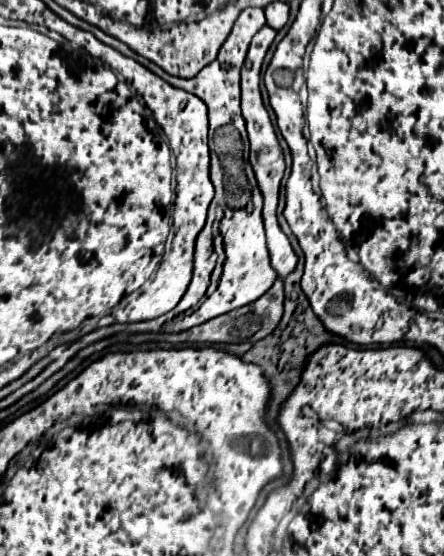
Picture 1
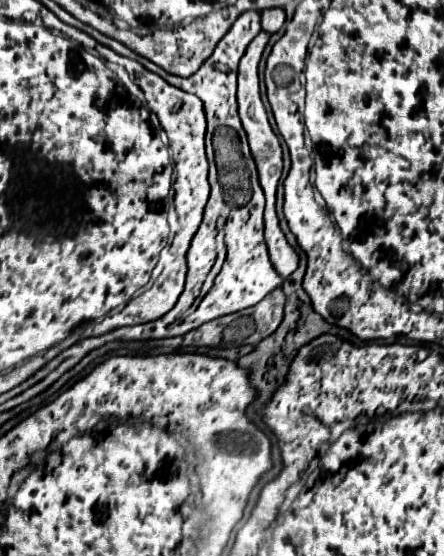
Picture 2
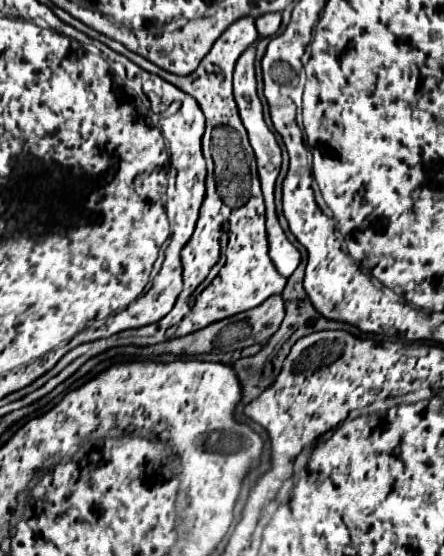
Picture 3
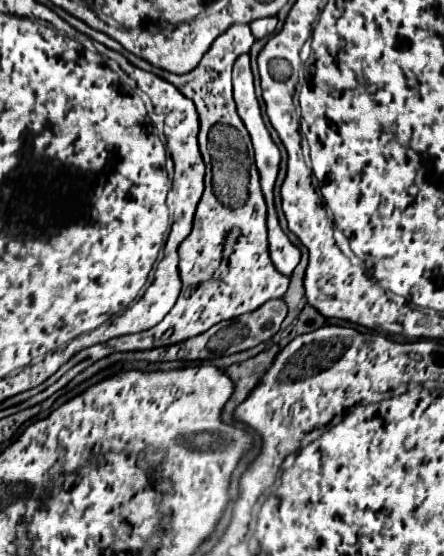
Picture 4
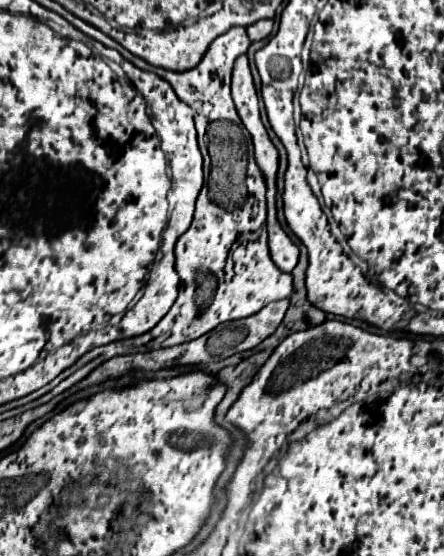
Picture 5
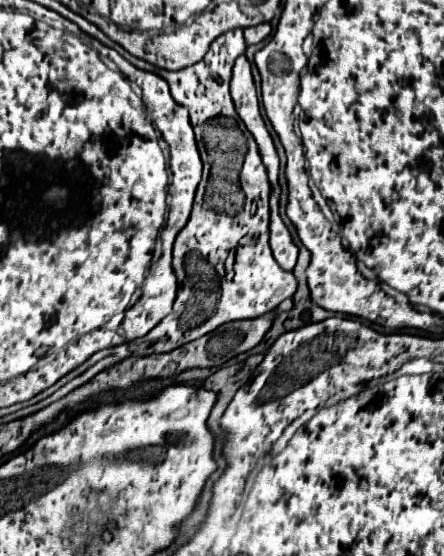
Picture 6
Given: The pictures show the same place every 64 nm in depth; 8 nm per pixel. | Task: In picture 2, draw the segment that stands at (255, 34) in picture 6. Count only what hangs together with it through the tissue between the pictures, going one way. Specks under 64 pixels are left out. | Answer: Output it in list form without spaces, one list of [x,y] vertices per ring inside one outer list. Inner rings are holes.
[[[266,8],[266,10],[262,10],[262,30],[270,32],[270,34],[278,32],[282,28],[284,20],[286,20],[284,8]]]

